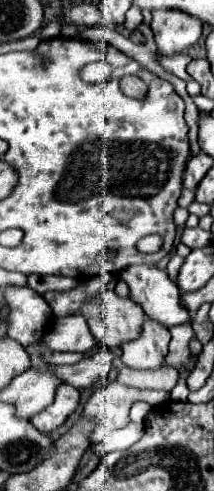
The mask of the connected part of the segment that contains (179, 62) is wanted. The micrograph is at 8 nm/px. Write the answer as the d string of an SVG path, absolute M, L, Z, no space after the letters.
M182 53L182 55L176 55L174 59L162 59L162 57L158 55L158 61L160 61L160 65L162 65L166 71L170 71L172 75L176 75L176 77L180 77L180 79L184 79L184 81L190 81L190 75L186 73L188 63L192 61L190 55Z

